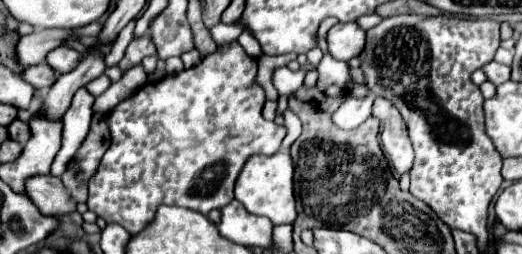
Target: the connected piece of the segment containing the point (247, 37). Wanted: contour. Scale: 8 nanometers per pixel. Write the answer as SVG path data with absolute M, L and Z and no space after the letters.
M244 31L237 41L251 57L258 58L262 55L260 44L249 32Z

